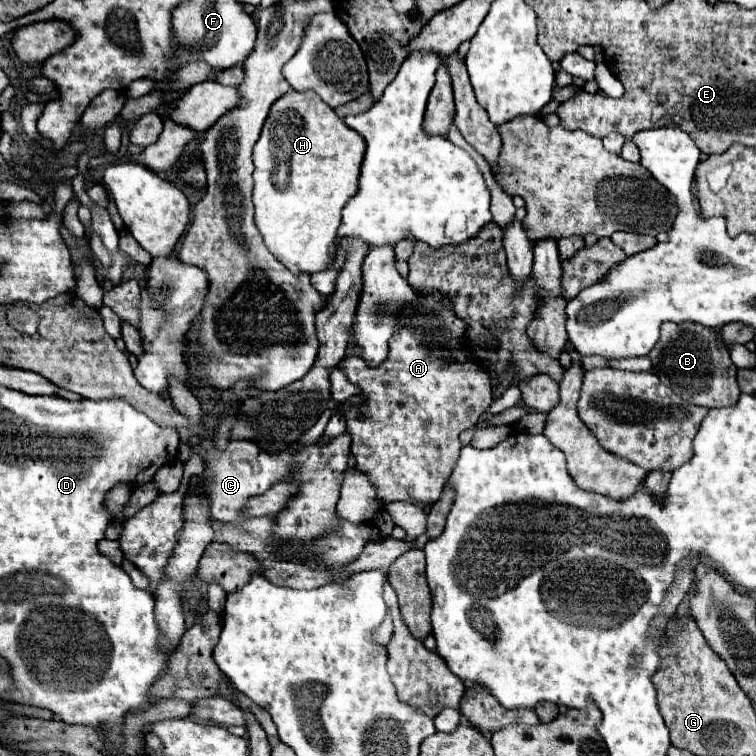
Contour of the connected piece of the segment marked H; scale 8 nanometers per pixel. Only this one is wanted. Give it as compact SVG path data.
M313 90L281 96L253 148L255 226L269 252L291 272L319 272L331 264L345 204L359 190L365 140Z

